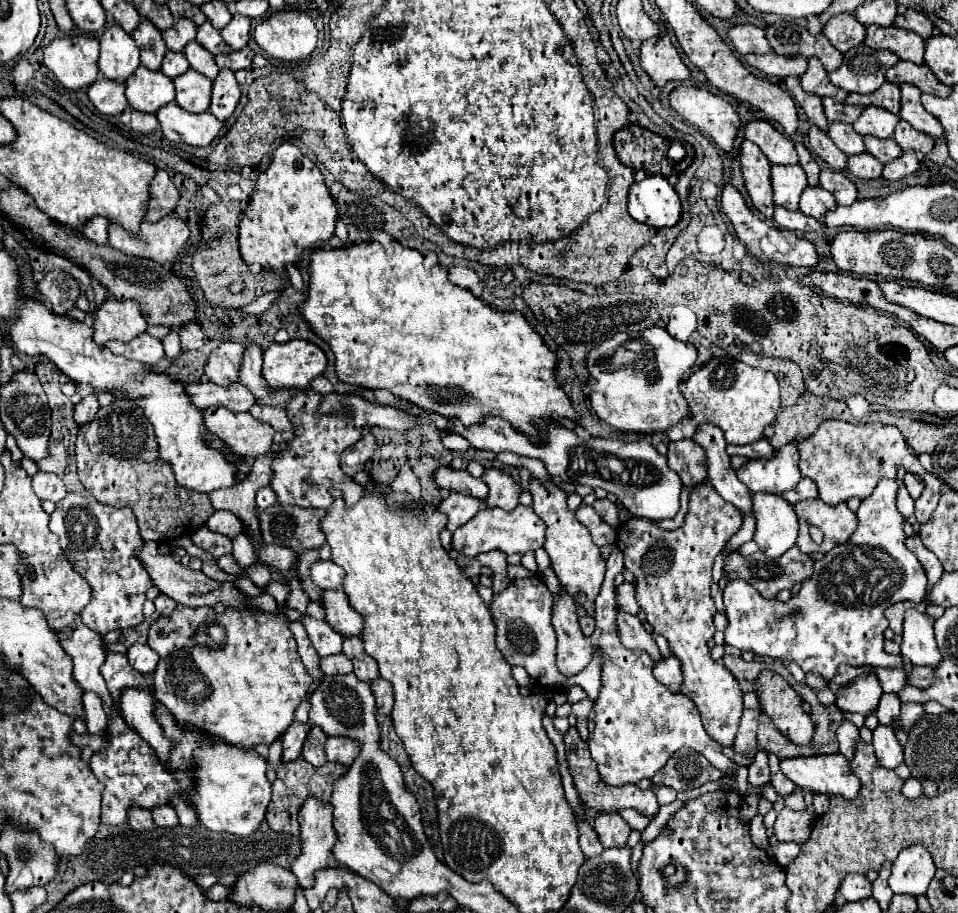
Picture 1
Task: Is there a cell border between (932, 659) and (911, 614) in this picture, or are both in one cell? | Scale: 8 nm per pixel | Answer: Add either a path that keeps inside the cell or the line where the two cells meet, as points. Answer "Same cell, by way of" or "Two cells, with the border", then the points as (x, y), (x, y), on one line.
Same cell, by way of (929, 652)

